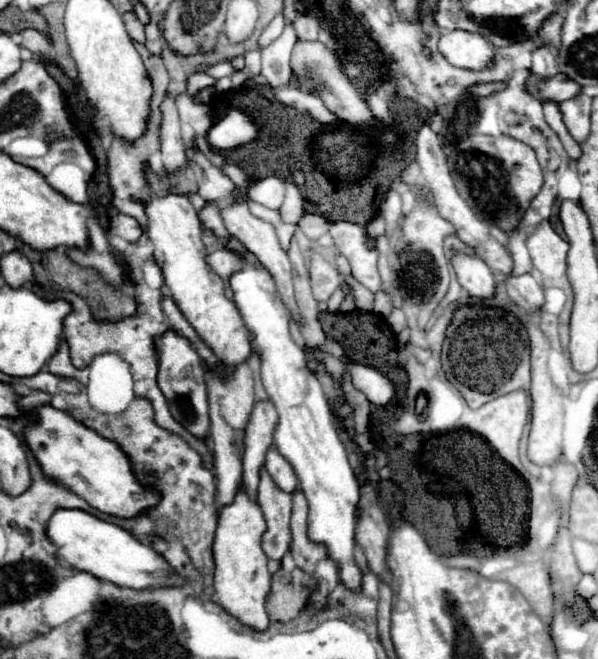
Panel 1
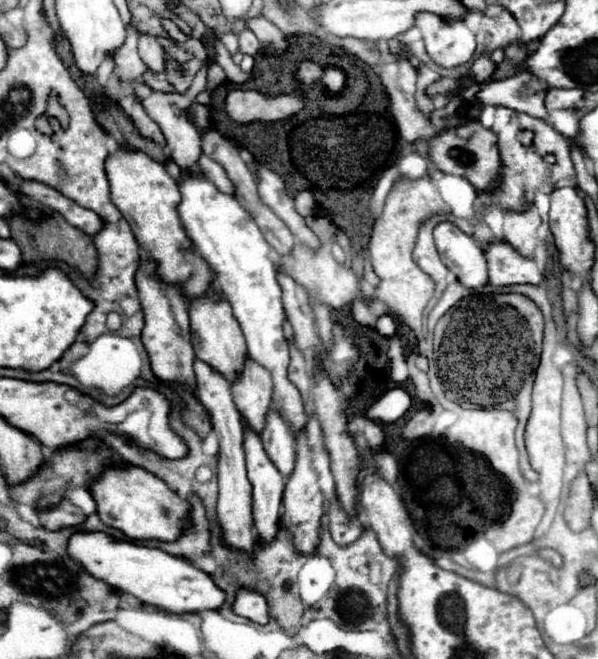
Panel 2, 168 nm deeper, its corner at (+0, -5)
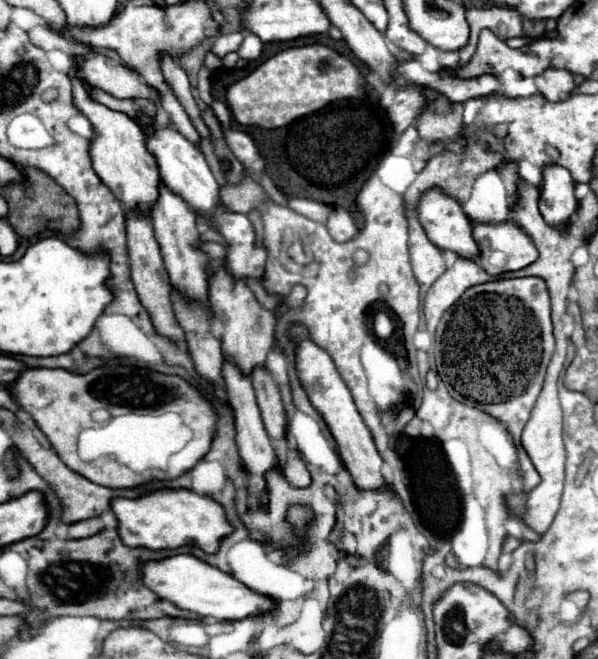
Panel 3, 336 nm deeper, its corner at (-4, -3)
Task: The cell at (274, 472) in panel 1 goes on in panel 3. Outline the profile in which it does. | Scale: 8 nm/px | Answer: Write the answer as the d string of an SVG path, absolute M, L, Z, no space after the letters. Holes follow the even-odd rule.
M255 369L251 375L257 405L263 415L263 425L267 429L267 435L271 439L285 439L287 435L287 415L283 409L283 401L277 389L277 383L273 381L271 373L267 369Z

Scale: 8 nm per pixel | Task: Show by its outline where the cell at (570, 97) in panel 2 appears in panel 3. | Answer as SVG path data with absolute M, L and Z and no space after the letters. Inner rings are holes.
M547 69L539 77L535 77L535 85L547 101L563 101L575 91L575 81L569 71L561 69Z

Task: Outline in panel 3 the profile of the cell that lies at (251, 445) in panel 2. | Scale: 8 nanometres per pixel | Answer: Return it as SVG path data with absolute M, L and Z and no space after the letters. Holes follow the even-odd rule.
M227 363L223 365L223 377L225 377L225 383L227 383L227 397L229 397L229 405L233 409L233 415L235 415L235 431L237 431L237 449L239 449L239 455L241 455L241 461L247 469L247 475L249 475L249 495L253 495L259 505L263 509L267 509L269 505L269 493L267 493L267 473L271 469L275 469L279 463L277 463L277 455L275 455L275 449L271 445L271 439L263 427L263 421L261 421L261 411L257 407L257 401L255 401L255 389L251 385L251 379L241 375L241 371Z

